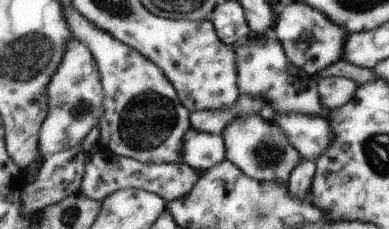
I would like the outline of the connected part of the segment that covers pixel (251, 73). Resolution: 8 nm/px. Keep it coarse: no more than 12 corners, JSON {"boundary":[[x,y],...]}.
{"boundary":[[275,36],[235,44],[239,90],[277,114],[331,110]]}

